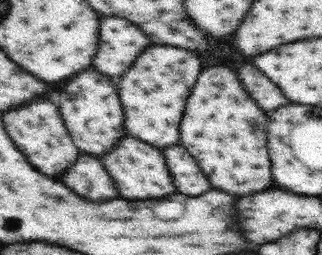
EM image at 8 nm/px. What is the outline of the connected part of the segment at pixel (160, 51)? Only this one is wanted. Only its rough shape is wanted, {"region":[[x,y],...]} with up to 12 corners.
{"region":[[150,46],[118,90],[124,126],[178,144],[202,72],[184,48]]}

